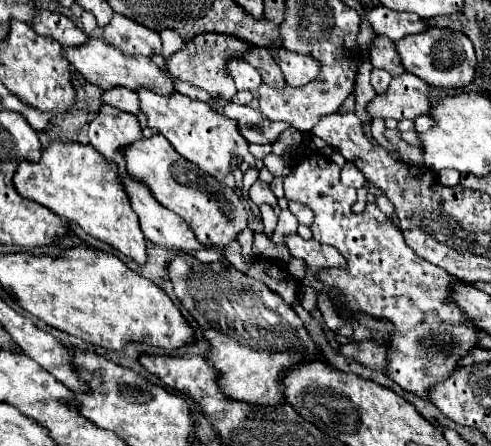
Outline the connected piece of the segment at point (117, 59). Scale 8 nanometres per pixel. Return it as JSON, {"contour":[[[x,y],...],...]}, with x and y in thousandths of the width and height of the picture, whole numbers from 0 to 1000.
{"contour":[[[181,83],[169,101],[161,105],[128,105],[128,128],[136,128],[136,137],[173,173],[173,182],[206,195],[210,204],[226,200],[226,195],[259,195],[259,200],[303,200],[312,209],[324,213],[340,213],[352,209],[352,191],[348,177],[340,168],[328,164],[328,155],[303,132],[303,128],[259,128],[255,119],[242,119],[242,110],[234,110],[230,101],[218,101],[210,87],[202,83]]]}

